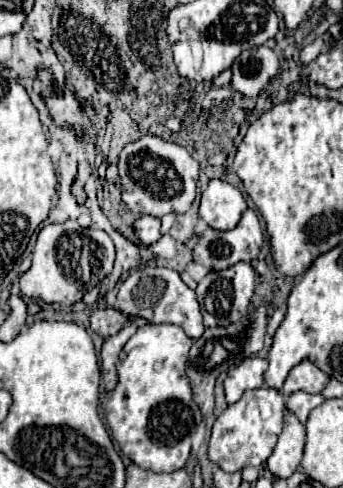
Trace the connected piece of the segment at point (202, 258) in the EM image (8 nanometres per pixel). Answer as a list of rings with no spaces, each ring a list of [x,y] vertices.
[[[247,210],[233,230],[221,232],[221,230],[207,228],[201,236],[197,236],[197,240],[193,244],[193,262],[205,266],[211,272],[219,272],[237,262],[251,262],[259,254],[261,244],[263,244],[263,232],[261,232],[257,214],[253,210]]]

